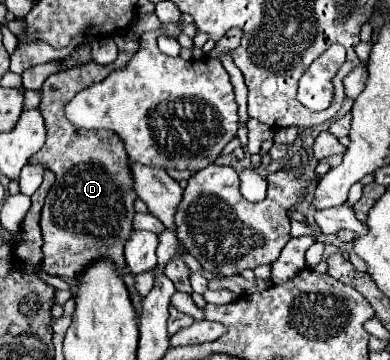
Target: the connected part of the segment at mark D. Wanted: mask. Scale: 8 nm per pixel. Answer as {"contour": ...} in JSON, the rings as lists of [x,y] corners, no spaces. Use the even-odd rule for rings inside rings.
{"contour":[[[133,30],[113,32],[113,40],[119,46],[119,56],[109,66],[99,68],[99,64],[85,64],[79,68],[65,70],[61,74],[51,74],[43,84],[43,98],[39,110],[47,126],[45,146],[29,160],[35,164],[45,164],[55,174],[55,186],[49,190],[41,211],[40,227],[43,240],[43,272],[61,278],[81,276],[95,260],[111,260],[117,268],[125,270],[123,246],[133,232],[133,180],[127,166],[127,152],[123,142],[107,130],[81,130],[67,124],[63,116],[63,104],[71,100],[79,90],[101,82],[111,72],[123,68],[129,56],[138,49],[139,36]]]}

